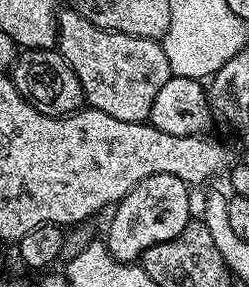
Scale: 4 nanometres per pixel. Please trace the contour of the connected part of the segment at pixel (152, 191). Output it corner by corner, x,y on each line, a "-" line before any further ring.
149,175
149,179
141,179
141,183
122,197
110,214
111,226
105,236
108,253
119,261
135,263
149,247
181,235
193,219
190,192
187,182
177,179
177,175

